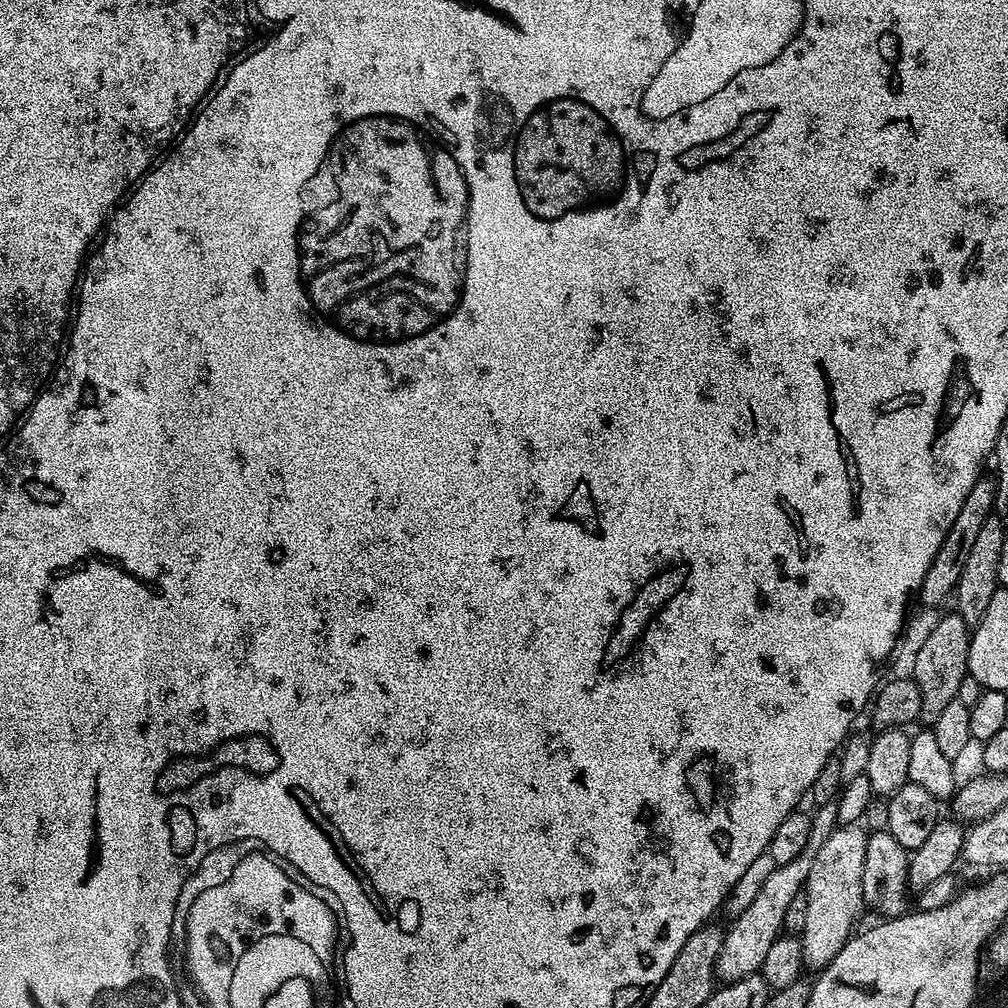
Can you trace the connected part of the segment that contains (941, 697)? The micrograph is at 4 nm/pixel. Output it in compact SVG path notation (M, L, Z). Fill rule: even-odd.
M958 614L952 616L944 616L932 629L928 632L928 637L920 644L920 649L916 652L916 657L912 660L911 679L916 681L916 685L920 688L922 694L922 710L920 711L920 720L925 725L931 726L938 718L938 714L942 714L942 710L946 710L946 706L950 706L950 702L956 699L958 694L958 686L962 686L962 678L968 675L968 651L970 650L970 626Z

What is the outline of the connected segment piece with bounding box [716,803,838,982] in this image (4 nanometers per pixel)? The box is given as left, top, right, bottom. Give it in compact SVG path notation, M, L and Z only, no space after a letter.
M835 803L821 804L811 813L812 829L810 830L810 842L806 842L806 850L794 858L794 862L777 864L774 874L766 878L762 885L762 890L758 890L758 895L746 910L742 910L739 916L731 921L732 929L729 927L724 933L722 950L716 959L716 974L721 981L731 982L741 980L747 976L754 976L759 973L762 962L766 962L766 953L770 951L770 946L774 946L776 937L781 935L786 918L786 909L790 907L790 902L801 895L804 885L810 878L810 866L814 866L814 858L818 850L822 850L822 842L837 827Z

